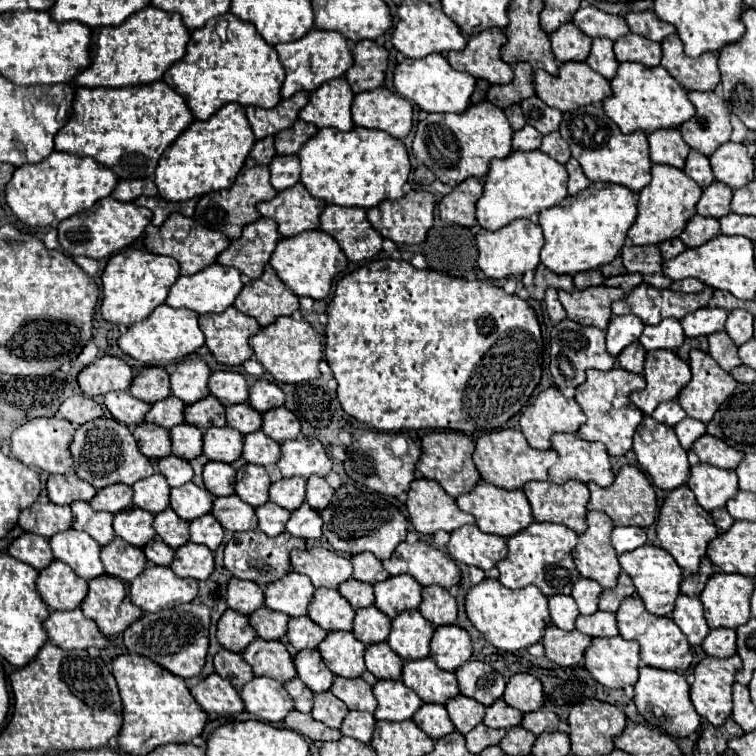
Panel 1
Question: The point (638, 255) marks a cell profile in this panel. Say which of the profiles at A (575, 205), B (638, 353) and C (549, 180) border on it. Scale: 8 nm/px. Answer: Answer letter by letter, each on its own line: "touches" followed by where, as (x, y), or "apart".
A: touches (622, 247)
B: apart
C: apart

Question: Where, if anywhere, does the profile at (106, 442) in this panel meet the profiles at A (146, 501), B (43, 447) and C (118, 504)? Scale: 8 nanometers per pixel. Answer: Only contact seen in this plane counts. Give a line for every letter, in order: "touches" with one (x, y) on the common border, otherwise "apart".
A: touches (143, 478)
B: touches (70, 449)
C: touches (115, 483)

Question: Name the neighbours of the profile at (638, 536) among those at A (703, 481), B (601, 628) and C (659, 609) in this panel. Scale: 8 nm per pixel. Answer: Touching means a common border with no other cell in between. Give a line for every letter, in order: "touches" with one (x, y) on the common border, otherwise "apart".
A: apart
B: apart
C: touches (634, 549)

